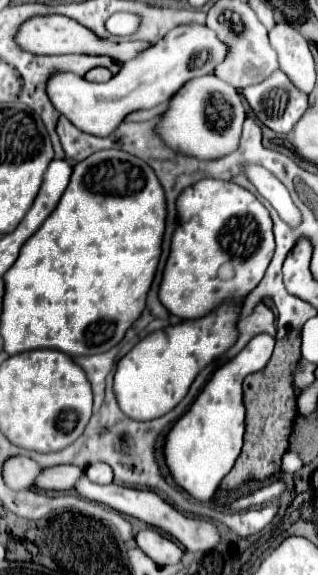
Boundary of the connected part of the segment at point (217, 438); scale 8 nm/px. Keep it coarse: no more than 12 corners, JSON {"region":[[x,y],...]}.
{"region":[[275,339],[217,369],[167,435],[173,479],[209,501],[243,447],[243,389]]}

